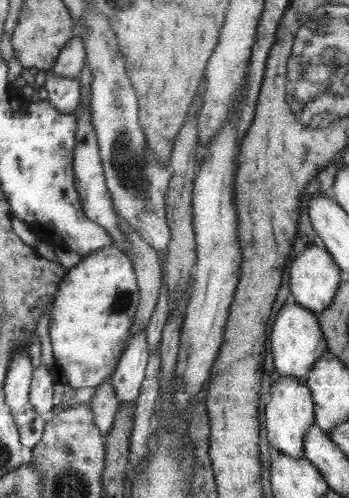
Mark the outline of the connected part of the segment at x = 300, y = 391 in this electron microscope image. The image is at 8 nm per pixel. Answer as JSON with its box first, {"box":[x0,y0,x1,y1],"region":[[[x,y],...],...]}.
{"box":[264,376,315,458],"region":[[[278,376],[270,385],[269,401],[264,407],[264,429],[268,444],[280,454],[292,458],[302,458],[303,439],[306,432],[315,424],[315,405],[311,399],[310,389],[294,377]]]}

